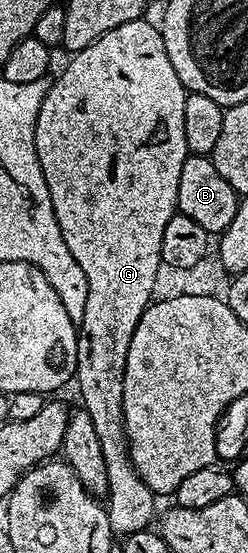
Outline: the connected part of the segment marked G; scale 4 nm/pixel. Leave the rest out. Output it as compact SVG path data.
M141 17L126 21L126 25L102 33L98 41L75 52L64 72L52 79L52 88L42 101L36 122L36 152L50 189L56 226L88 282L86 313L82 313L76 337L78 361L74 383L80 386L82 410L90 413L102 444L108 482L106 510L110 529L116 537L145 530L158 511L157 496L142 481L128 455L122 409L124 366L130 337L134 337L142 313L154 299L152 290L161 263L162 233L170 217L177 214L178 177L190 153L182 125L186 92L182 81L178 81L178 73L174 73L174 65L170 65L170 57L166 57L159 26L146 20Z

